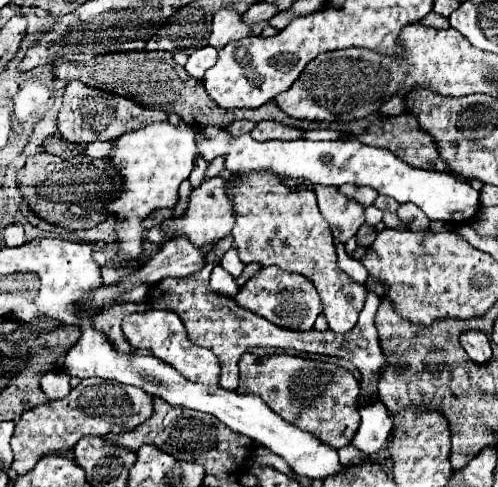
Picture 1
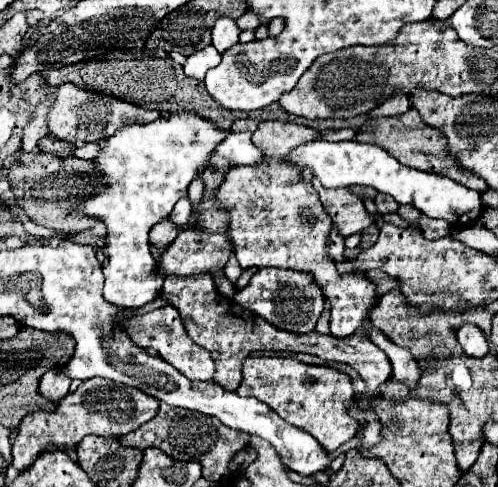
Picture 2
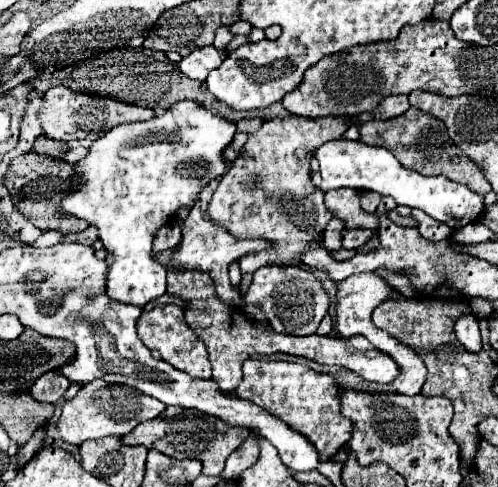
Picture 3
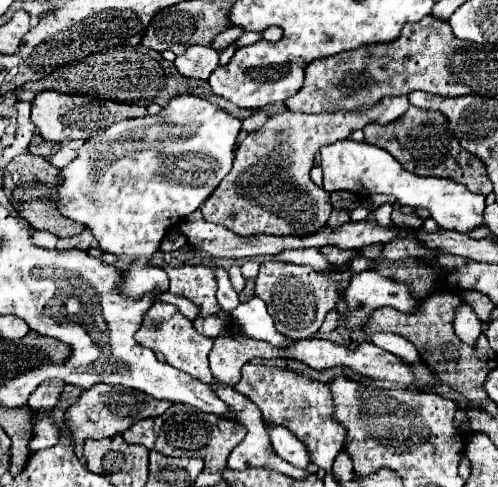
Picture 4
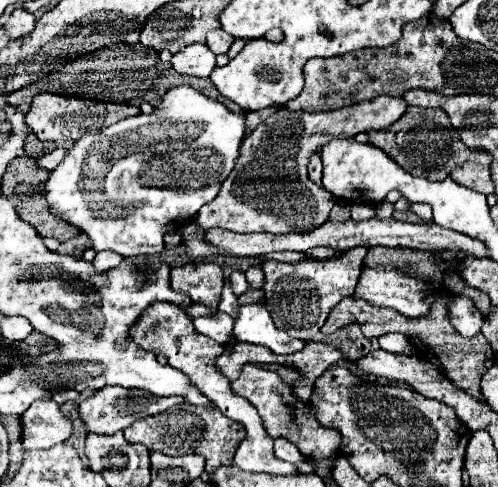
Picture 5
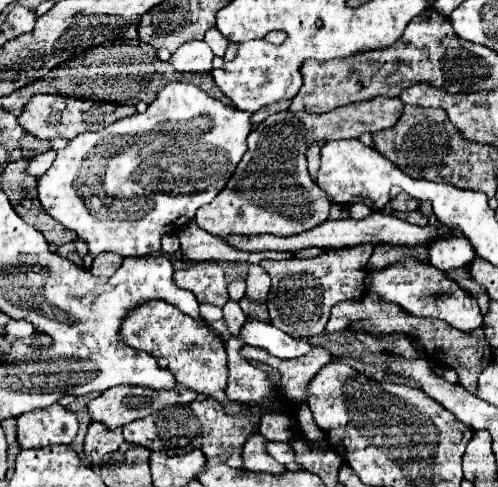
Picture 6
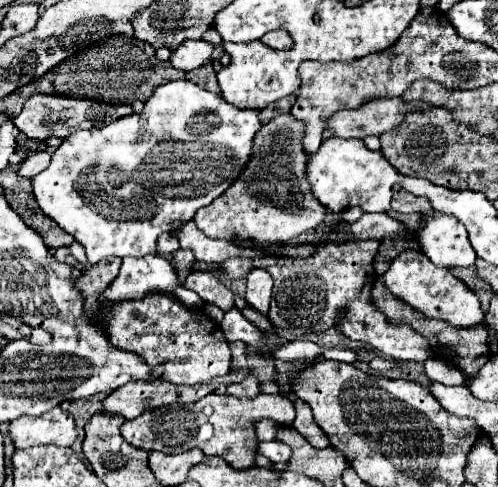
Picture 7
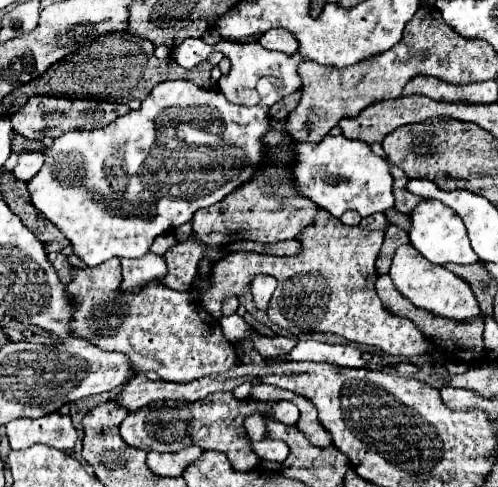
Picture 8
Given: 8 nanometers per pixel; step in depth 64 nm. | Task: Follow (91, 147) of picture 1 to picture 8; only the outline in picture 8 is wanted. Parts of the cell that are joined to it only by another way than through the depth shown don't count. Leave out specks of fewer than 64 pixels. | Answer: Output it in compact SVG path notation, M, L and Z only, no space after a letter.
M26 152L26 154L20 154L20 160L16 164L16 168L12 170L12 174L22 180L22 182L28 182L44 164L44 154L42 152Z

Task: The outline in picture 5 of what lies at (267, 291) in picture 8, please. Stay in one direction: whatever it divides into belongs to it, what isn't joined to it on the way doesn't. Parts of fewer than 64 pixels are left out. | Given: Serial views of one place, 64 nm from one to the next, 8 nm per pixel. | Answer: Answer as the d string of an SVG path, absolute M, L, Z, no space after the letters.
M250 266L250 268L248 268L248 272L246 272L246 280L248 280L250 288L262 288L264 279L260 279L260 277L263 278L263 274L259 271L259 268L257 266Z

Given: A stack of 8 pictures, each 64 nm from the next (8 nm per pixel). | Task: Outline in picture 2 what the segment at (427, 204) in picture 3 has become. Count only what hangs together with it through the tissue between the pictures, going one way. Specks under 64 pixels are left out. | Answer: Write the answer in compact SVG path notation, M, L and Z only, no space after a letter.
M316 140L298 148L300 148L302 166L314 168L314 176L320 178L324 188L340 188L340 186L356 186L356 184L370 186L382 194L390 194L398 204L410 204L418 208L422 214L426 214L428 218L442 218L450 222L454 228L462 228L468 222L480 218L482 200L478 192L462 184L456 184L450 178L406 168L380 146L370 146L356 140L350 142Z

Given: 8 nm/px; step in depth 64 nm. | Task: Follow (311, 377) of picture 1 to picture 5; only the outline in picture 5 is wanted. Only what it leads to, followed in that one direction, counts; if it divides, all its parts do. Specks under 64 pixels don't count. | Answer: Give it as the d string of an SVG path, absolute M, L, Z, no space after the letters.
M244 364L240 370L240 376L230 382L232 392L246 398L258 412L264 424L264 430L268 432L270 438L286 438L292 444L304 452L308 460L330 460L336 456L338 446L340 446L340 434L332 432L330 428L324 428L318 424L310 402L302 402L294 396L292 388L280 380L280 376L272 370L266 370L256 364Z

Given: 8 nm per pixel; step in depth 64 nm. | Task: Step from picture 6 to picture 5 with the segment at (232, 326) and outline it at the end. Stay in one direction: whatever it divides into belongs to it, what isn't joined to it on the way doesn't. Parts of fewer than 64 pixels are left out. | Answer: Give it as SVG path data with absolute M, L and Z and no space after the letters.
M224 277L222 302L220 302L218 310L220 310L220 312L226 312L226 314L232 316L232 318L238 316L238 298L232 294L232 290L230 290L230 280L227 277Z

